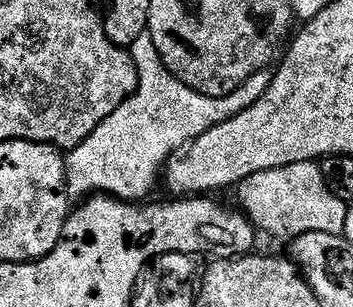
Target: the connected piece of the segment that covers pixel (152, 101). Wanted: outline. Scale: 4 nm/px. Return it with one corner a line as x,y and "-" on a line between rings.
144,34
137,38
129,51
131,61
137,66
139,84
133,95
117,106
85,142
66,153
68,201
82,202
96,194
128,202
146,201
155,183
158,180
160,183
161,173
172,156
184,151
213,126
253,106
271,85
272,73
264,70
253,74
233,94
206,96
185,86
163,65
151,36

